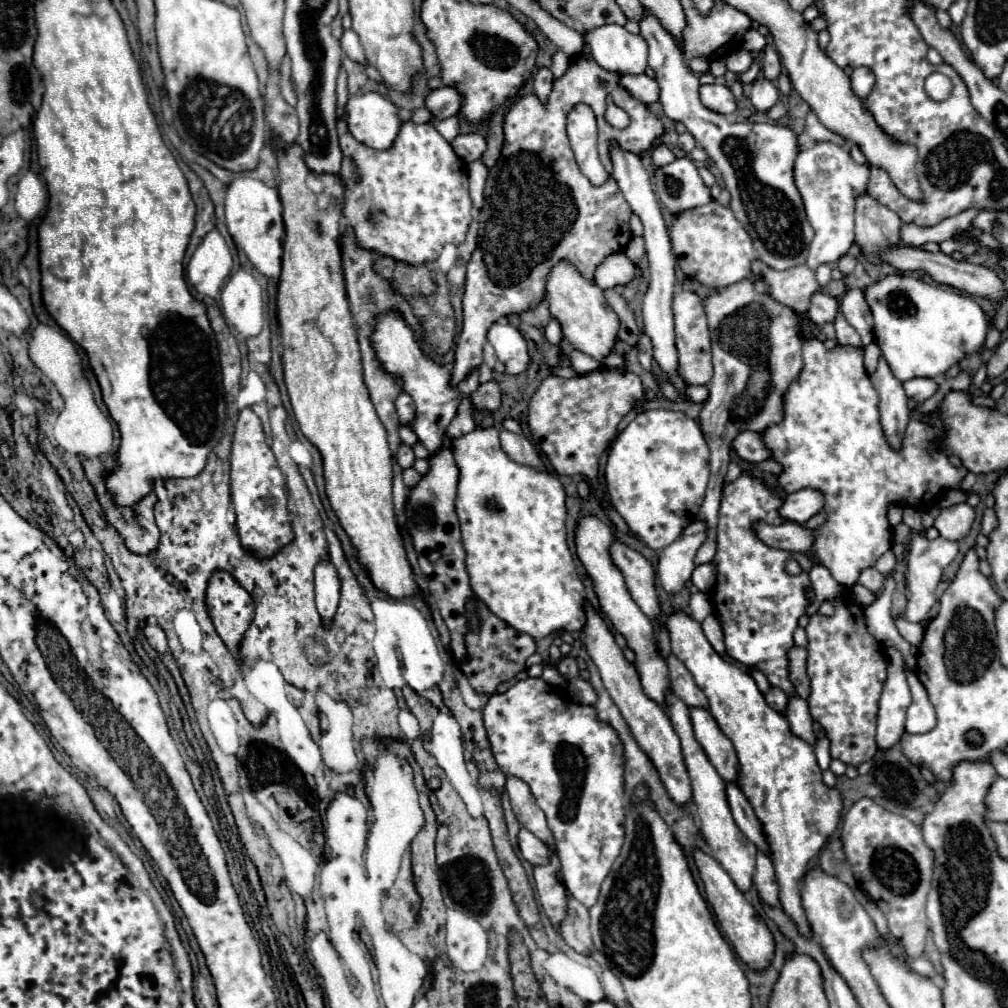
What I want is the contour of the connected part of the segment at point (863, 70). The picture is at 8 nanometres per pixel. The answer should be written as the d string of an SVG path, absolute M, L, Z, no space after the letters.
M856 67L856 69L852 71L850 81L852 81L852 91L854 91L860 99L864 99L864 97L870 93L872 85L874 85L874 75L872 75L872 71L868 71L868 67Z

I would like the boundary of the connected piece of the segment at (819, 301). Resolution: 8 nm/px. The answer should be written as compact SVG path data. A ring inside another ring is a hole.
M824 293L812 295L808 313L816 325L822 327L824 323L832 323L836 317L836 311L838 311L838 299L836 297L830 297Z

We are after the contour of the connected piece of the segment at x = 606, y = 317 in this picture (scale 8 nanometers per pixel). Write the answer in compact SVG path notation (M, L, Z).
M566 259L556 263L548 275L546 301L550 305L552 317L558 319L562 325L564 339L572 347L576 347L578 351L582 351L582 353L586 353L598 361L612 351L620 321L618 321L616 313L606 305L602 289L594 281L584 279L576 271L576 267L572 267L572 263L568 263Z

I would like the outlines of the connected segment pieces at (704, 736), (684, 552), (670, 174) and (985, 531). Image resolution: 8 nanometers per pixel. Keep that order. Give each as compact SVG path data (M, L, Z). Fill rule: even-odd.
M688 707L690 719L694 725L694 735L702 749L706 751L708 759L720 773L724 781L736 781L738 777L738 761L732 743L726 739L726 735L720 731L708 709L702 707Z
M700 521L690 523L680 537L660 553L656 575L666 593L680 593L694 571L694 555L706 539L706 527Z
M688 157L674 159L664 167L656 167L656 197L666 213L700 207L712 197L698 175L696 165Z
M986 509L984 515L982 515L982 529L980 529L980 533L982 535L990 535L994 527L996 527L996 513L992 509Z

